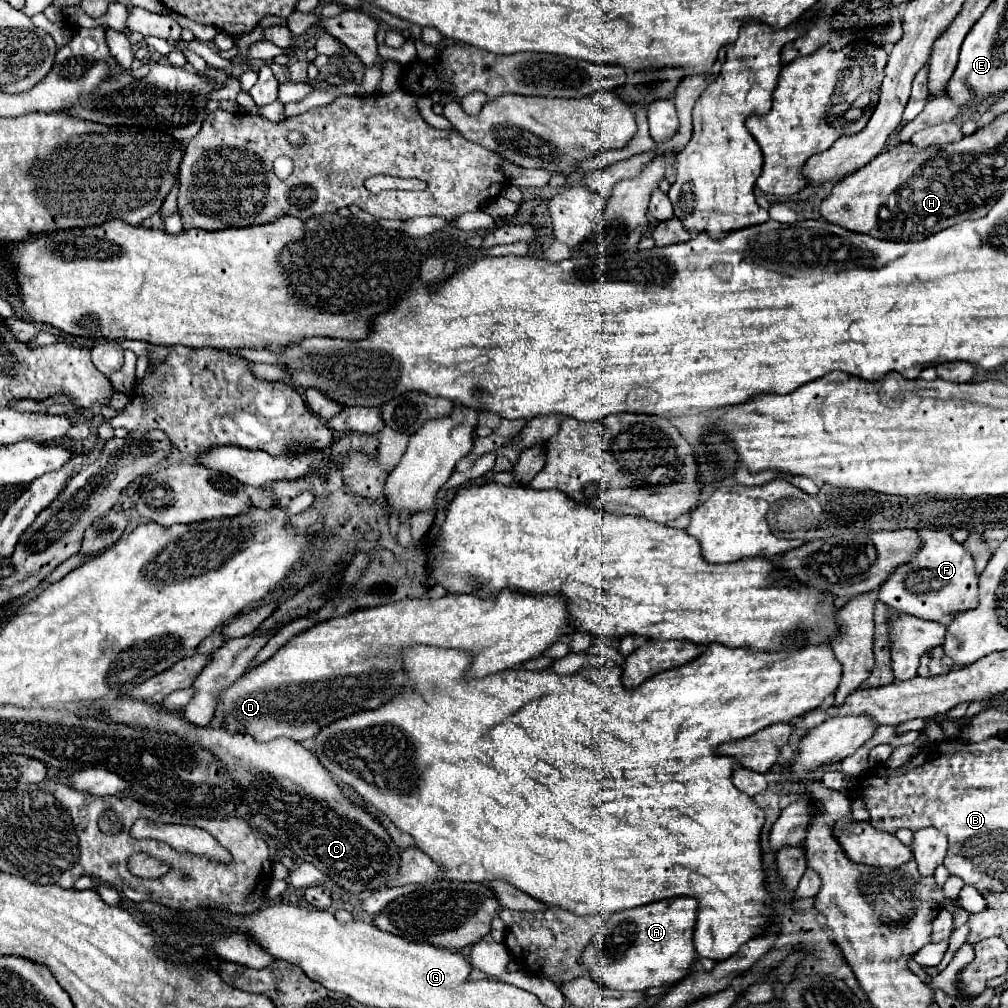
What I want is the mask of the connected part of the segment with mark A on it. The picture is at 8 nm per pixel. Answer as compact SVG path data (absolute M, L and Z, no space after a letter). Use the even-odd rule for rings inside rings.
M680 896L616 912L604 926L606 934L596 934L588 950L584 950L584 964L602 986L614 990L648 990L652 986L674 984L684 978L696 960L692 942L696 916L698 900Z

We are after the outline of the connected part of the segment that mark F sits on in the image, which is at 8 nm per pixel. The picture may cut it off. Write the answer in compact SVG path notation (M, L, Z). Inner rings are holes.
M920 528L918 536L920 550L912 554L908 564L902 564L888 576L888 580L878 588L878 600L896 608L898 612L948 624L956 610L976 606L978 576L974 570L974 560L960 542L952 540L946 530Z

